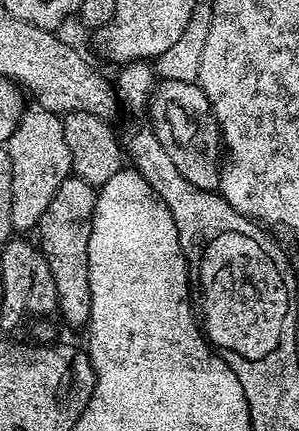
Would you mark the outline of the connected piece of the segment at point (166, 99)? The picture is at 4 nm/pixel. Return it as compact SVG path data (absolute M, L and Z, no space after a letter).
M162 78L149 96L148 111L150 117L157 122L156 137L159 145L163 145L167 157L171 157L181 176L199 189L217 191L221 182L219 164L223 159L221 131L200 86L196 82Z

